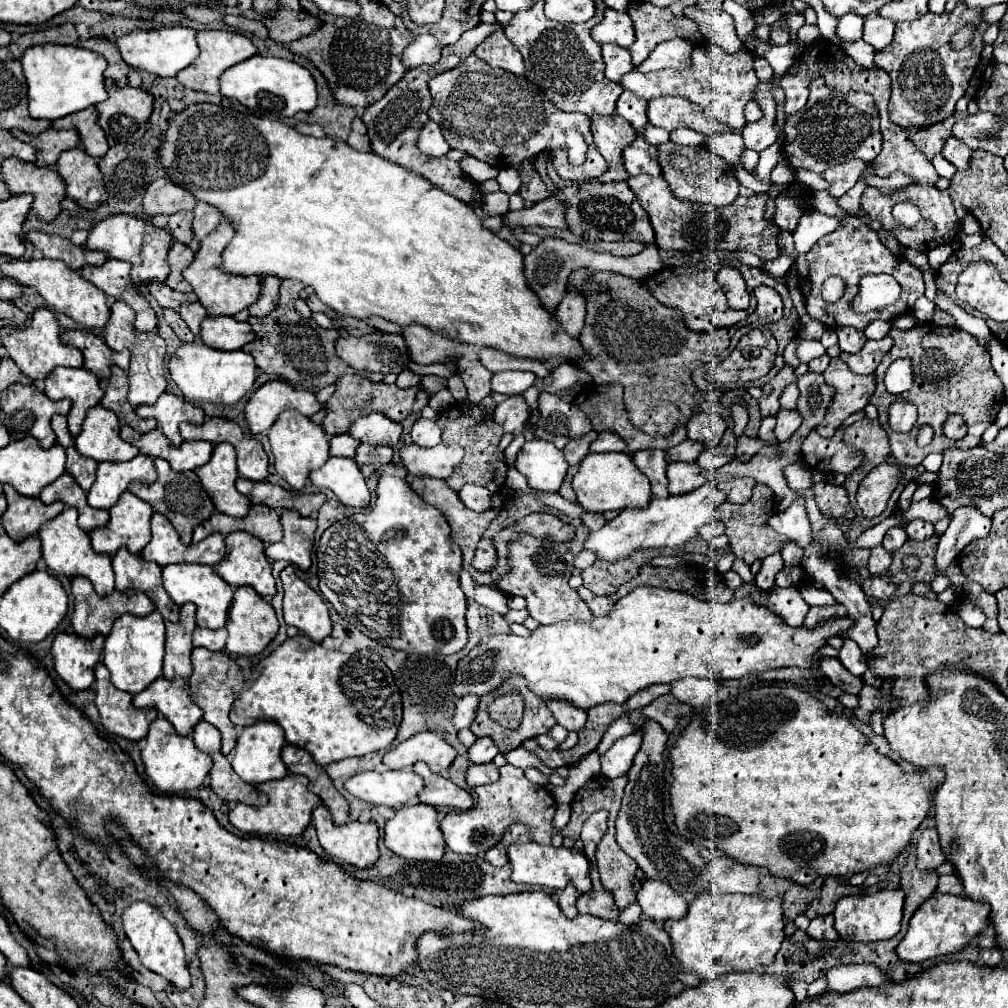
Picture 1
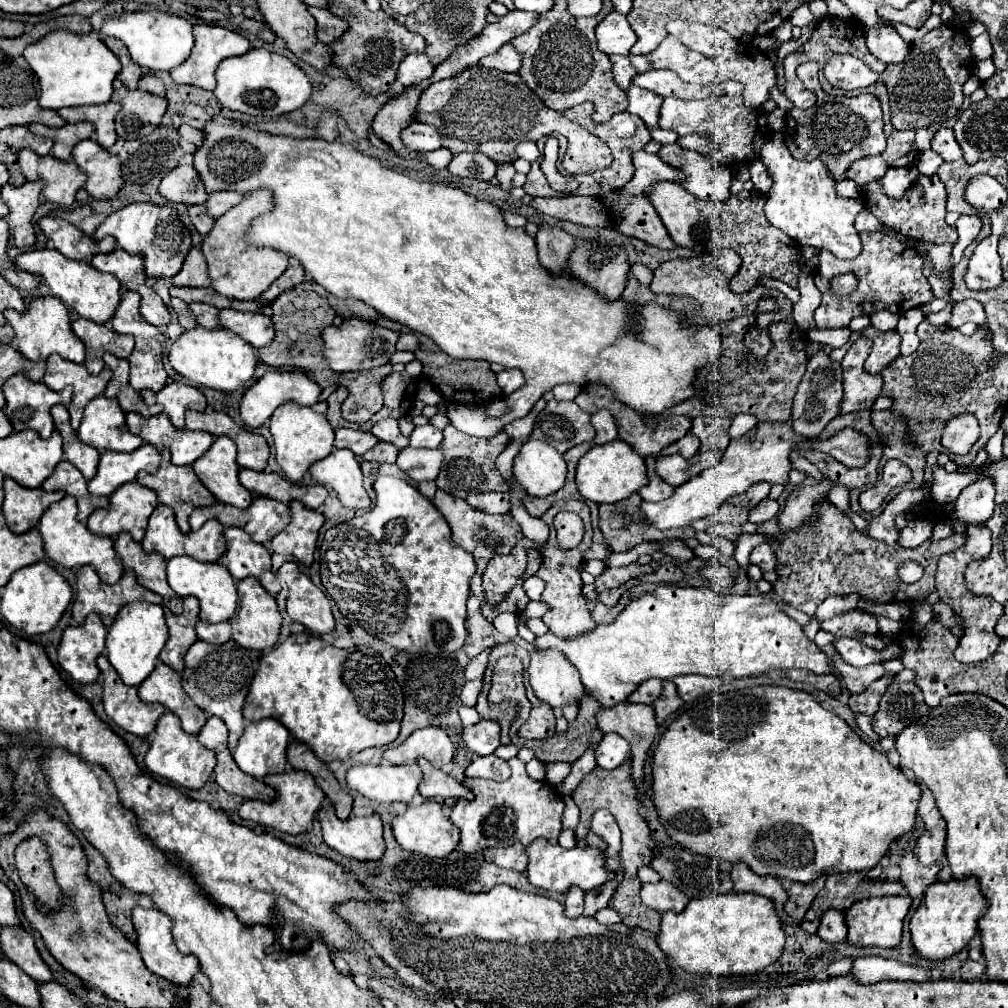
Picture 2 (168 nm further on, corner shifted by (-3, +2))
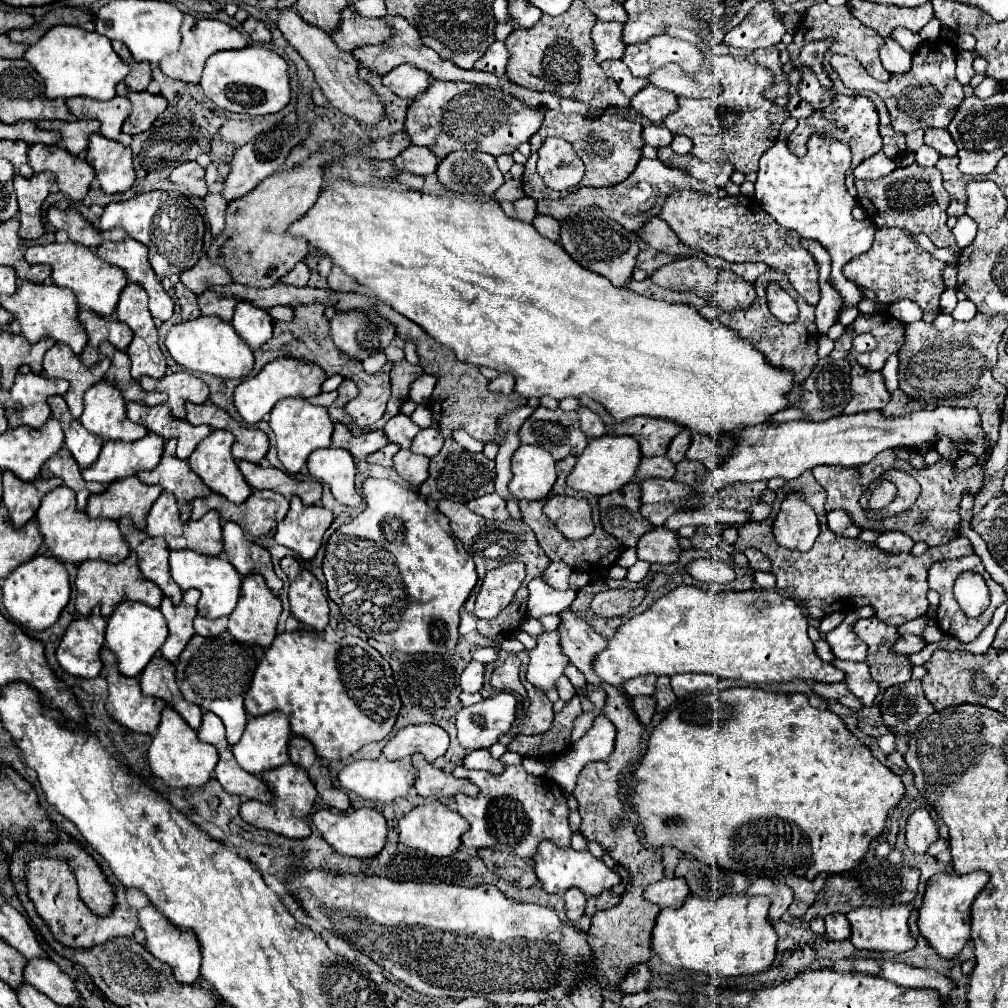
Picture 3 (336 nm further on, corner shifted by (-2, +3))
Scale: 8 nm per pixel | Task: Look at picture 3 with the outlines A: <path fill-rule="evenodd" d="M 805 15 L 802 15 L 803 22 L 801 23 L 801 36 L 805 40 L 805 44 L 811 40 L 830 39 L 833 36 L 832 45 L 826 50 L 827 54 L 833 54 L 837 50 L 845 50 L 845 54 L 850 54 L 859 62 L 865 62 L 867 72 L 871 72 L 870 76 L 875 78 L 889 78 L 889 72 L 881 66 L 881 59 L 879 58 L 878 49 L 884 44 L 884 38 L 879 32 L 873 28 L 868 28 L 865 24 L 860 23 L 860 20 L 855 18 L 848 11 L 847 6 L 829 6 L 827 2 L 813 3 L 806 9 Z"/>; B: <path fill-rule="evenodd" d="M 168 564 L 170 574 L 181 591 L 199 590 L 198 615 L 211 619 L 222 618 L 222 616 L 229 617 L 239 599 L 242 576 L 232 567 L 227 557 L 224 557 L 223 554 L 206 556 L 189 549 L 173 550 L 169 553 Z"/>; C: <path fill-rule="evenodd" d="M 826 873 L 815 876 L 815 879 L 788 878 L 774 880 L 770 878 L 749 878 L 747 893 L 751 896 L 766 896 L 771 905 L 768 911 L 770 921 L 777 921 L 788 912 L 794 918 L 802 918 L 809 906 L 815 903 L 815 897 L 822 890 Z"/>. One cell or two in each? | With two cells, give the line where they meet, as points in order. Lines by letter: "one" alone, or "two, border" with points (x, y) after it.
A: one
B: one
C: two, border (784, 880), (793, 895), (787, 911)

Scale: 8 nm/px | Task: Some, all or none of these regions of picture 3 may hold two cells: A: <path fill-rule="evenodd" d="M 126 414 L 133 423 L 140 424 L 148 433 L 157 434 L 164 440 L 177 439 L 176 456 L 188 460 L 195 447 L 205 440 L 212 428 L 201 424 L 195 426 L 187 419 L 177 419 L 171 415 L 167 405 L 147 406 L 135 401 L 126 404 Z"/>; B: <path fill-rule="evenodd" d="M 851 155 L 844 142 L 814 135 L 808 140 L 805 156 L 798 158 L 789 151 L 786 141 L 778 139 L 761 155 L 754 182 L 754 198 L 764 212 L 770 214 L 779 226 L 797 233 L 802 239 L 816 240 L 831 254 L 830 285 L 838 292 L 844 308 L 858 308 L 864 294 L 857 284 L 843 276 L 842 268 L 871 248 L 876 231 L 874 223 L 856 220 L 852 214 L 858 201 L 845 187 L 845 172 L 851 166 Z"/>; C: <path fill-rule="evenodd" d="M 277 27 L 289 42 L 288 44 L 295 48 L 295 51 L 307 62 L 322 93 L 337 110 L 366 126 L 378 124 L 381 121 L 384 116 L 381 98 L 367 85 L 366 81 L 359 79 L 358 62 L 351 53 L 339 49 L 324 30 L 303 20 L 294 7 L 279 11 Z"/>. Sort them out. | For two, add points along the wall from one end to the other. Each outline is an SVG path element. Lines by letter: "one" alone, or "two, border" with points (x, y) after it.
A: one
B: one
C: one

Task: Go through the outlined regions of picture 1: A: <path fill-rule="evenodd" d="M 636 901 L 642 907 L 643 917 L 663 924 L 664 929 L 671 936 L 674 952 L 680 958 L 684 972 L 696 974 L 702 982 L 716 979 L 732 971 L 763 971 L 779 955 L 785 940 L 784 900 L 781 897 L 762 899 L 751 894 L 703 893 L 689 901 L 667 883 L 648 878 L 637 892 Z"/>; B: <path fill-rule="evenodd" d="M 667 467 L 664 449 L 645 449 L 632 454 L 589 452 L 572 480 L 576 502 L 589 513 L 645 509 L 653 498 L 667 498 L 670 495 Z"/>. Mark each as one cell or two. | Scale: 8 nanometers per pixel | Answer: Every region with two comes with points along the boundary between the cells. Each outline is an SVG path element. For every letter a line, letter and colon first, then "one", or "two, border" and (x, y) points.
A: two, border (689, 901), (687, 912), (684, 916), (677, 919), (667, 919), (661, 923)
B: two, border (632, 454), (632, 463), (649, 481), (653, 497)

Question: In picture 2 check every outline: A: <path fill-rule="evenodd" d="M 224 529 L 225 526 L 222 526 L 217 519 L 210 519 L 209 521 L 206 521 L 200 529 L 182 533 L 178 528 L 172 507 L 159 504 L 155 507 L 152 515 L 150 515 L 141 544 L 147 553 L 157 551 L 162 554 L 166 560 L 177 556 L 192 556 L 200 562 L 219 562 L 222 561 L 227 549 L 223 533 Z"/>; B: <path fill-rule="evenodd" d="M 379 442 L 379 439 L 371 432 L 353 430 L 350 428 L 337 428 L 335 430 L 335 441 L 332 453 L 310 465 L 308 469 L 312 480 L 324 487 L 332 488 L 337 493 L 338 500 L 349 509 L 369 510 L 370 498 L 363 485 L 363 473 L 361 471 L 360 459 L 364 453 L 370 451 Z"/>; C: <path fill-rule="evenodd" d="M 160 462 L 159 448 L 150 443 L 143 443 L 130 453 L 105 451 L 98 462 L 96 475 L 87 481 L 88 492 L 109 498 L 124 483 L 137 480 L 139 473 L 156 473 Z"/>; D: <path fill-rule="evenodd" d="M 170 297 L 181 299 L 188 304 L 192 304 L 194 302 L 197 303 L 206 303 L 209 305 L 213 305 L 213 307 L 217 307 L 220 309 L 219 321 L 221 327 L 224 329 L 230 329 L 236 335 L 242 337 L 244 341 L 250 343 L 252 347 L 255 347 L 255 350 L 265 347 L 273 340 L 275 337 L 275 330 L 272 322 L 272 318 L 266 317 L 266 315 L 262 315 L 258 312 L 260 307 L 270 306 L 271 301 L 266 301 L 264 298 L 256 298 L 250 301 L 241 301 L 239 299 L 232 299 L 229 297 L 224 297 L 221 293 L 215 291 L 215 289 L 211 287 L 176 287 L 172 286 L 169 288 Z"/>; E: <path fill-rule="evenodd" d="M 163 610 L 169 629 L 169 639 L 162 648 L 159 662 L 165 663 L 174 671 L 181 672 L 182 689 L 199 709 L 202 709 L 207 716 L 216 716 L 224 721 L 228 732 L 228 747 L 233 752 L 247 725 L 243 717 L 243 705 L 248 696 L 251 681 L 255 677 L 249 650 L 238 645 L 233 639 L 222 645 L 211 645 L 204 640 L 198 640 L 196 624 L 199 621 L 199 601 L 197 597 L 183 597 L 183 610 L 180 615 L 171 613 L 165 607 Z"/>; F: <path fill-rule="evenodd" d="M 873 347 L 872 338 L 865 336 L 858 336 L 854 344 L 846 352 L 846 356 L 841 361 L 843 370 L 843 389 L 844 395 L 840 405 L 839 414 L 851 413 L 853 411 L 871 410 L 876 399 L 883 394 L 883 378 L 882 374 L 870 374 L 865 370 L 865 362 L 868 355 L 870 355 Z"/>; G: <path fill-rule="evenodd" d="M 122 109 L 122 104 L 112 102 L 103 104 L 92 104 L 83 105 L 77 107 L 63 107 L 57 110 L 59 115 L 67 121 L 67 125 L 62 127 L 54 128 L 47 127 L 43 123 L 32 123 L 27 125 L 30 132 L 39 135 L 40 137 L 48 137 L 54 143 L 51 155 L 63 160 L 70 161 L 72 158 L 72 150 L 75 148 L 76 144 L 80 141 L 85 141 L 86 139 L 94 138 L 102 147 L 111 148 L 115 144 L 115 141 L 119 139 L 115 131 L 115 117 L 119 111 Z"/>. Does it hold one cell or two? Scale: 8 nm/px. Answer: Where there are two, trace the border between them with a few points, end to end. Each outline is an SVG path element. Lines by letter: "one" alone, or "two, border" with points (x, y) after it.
A: one
B: two, border (335, 448), (348, 448), (359, 459)
C: one
D: two, border (221, 310), (224, 307), (231, 307), (243, 311), (257, 312)
E: two, border (197, 639), (185, 652), (183, 657), (184, 666), (181, 671)
F: one
G: two, border (67, 123), (88, 120), (94, 125), (94, 137)

